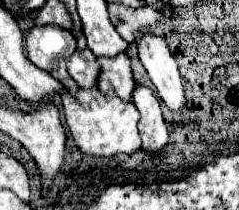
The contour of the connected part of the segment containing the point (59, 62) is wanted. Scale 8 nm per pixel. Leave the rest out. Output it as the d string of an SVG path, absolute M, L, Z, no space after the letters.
M55 25L33 27L25 37L25 49L27 59L33 65L59 79L69 93L79 91L75 79L67 73L67 57L75 51L75 37L67 33L67 29L59 29Z

